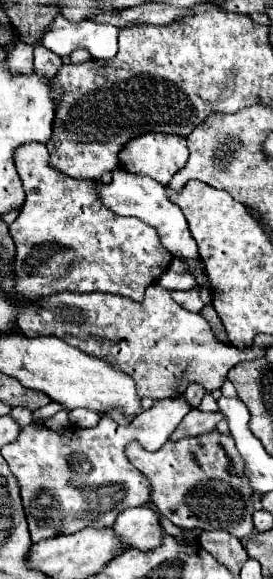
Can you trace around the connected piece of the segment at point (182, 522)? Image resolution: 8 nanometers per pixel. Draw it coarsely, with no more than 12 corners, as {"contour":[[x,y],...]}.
{"contour":[[231,435],[127,459],[181,529],[253,533],[253,489]]}

